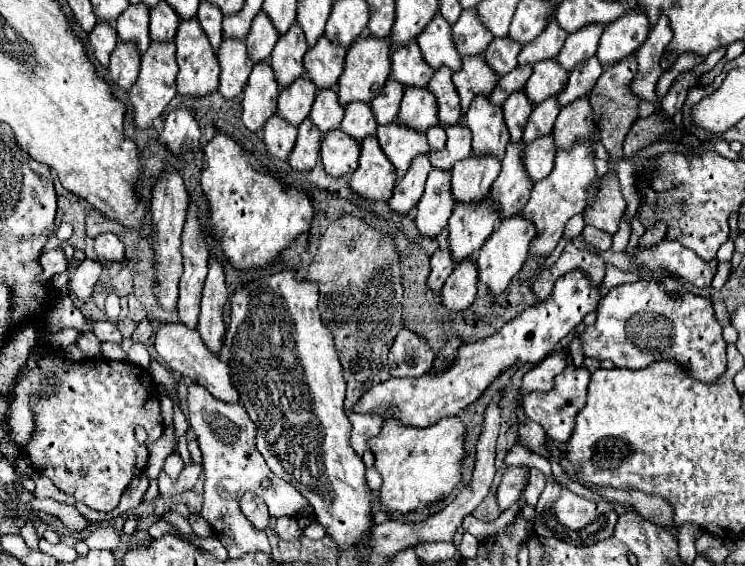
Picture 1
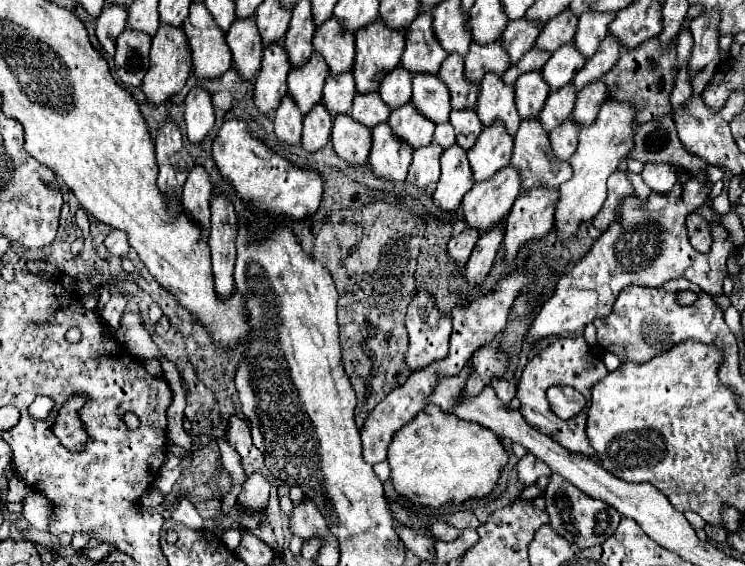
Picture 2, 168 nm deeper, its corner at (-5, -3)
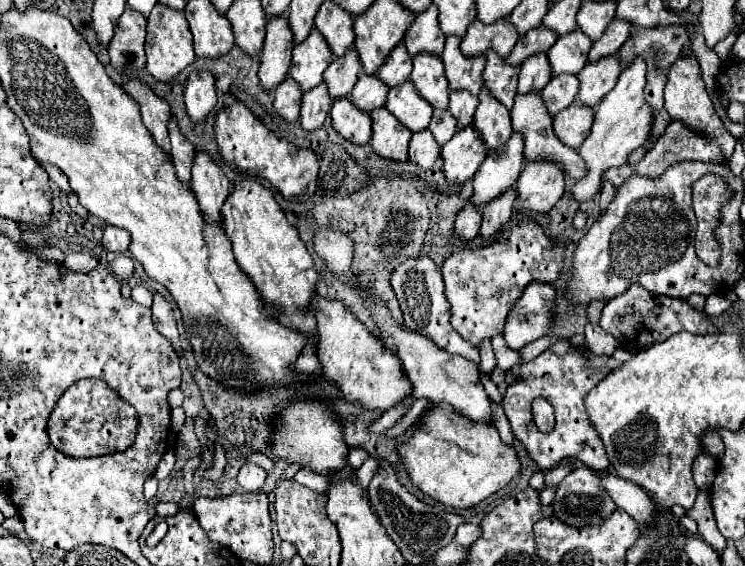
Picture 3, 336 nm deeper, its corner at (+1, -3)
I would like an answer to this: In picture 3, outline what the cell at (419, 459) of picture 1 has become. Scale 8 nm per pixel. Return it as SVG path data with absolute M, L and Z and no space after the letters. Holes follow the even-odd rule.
M437 405L421 417L421 423L409 443L397 447L403 467L411 481L435 501L447 507L469 509L503 489L521 471L517 451L505 445L497 427L477 423L449 405Z

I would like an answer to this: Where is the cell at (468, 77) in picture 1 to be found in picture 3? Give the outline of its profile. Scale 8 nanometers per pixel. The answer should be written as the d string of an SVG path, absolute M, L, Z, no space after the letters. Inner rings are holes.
M503 17L491 25L475 19L469 25L467 35L463 37L461 51L467 57L477 57L477 55L483 55L485 51L493 49L501 57L507 57L509 51L513 49L513 45L517 43L517 39L519 39L517 29L513 23L509 23L509 17Z

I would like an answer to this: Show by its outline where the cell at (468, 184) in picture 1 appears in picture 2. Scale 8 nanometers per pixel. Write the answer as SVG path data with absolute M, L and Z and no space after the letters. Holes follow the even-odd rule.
M487 127L481 131L475 147L467 151L467 159L473 171L473 183L491 179L499 169L509 165L513 139L503 131L503 127Z

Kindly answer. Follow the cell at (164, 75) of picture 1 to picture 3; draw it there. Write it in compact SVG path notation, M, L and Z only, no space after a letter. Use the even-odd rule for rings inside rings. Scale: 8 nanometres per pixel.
M157 3L147 19L147 41L145 41L145 53L147 53L147 71L159 79L159 81L173 81L173 77L183 71L187 65L195 61L193 51L193 37L189 31L189 23L179 9L165 7Z

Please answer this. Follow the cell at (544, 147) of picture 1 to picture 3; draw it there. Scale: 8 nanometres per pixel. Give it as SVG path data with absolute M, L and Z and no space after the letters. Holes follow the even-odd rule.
M569 105L553 117L553 129L561 143L577 149L589 135L593 125L593 109L585 105Z

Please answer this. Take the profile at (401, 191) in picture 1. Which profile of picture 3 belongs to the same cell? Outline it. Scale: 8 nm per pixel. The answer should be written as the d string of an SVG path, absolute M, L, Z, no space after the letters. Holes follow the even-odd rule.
M427 129L413 133L411 143L409 143L409 159L417 165L421 165L423 169L431 169L439 157L439 143L435 141L433 133L429 133Z

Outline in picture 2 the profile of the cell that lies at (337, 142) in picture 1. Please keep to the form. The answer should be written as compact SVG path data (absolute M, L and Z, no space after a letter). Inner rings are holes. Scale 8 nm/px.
M337 115L333 121L331 143L335 153L349 165L365 165L371 149L371 131L359 127L349 115Z

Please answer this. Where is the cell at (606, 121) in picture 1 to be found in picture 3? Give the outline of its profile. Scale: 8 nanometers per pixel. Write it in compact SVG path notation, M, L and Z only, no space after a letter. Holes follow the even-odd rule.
M665 25L665 27L651 27L651 29L633 29L631 37L623 43L619 49L619 59L623 67L627 67L635 57L643 57L647 63L647 85L645 85L645 99L653 107L653 111L659 111L663 107L663 89L669 67L677 61L681 55L681 47L689 41L689 33L685 25Z

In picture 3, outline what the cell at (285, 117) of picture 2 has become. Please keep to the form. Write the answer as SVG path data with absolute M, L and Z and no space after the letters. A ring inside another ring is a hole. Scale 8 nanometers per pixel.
M285 77L285 81L281 81L275 91L275 109L277 113L289 121L289 123L295 123L299 119L299 107L301 107L301 97L303 97L303 91L301 87L291 79L291 77Z

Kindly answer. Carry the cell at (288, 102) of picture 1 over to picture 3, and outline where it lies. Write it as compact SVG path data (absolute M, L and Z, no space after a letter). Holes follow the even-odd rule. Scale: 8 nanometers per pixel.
M313 29L305 41L295 45L289 75L301 85L303 91L309 91L323 81L323 71L329 67L331 61L333 55L329 45L325 43L323 35Z

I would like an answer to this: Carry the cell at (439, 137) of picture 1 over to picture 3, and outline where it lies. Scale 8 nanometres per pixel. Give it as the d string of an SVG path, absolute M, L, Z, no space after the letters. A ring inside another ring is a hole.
M435 109L429 131L435 135L439 145L445 145L457 133L457 119L451 115L449 109Z

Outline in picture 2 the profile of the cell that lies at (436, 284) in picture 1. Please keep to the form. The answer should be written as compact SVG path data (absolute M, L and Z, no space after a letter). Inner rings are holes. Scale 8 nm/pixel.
M463 231L459 233L457 237L453 237L449 243L447 243L447 257L457 265L457 267L463 267L465 261L469 259L471 251L473 251L473 245L475 241L479 239L479 235L475 235L475 231Z

